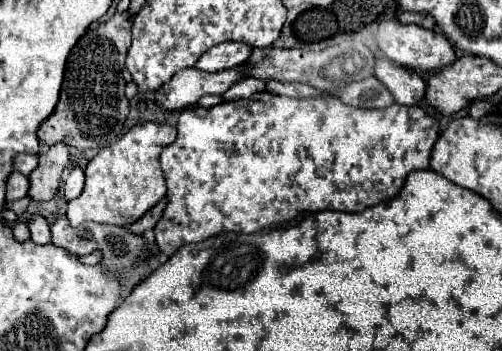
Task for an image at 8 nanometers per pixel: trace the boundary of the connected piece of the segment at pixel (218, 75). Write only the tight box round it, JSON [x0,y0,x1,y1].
[155,65,245,109]

